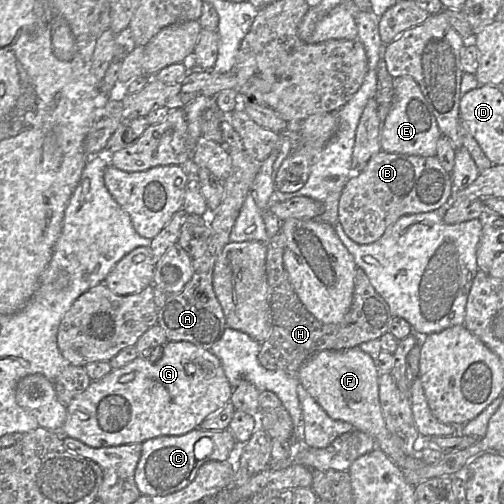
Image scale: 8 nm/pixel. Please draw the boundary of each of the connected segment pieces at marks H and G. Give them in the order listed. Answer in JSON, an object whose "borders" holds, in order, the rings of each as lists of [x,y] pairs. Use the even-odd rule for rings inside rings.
{"borders":[[[[281,230],[267,243],[265,271],[269,289],[272,329],[267,340],[261,342],[258,360],[268,370],[283,370],[297,375],[301,365],[312,355],[323,350],[344,350],[359,347],[362,343],[380,339],[389,331],[393,316],[386,301],[371,285],[363,270],[357,267],[350,309],[336,324],[317,320],[295,293],[283,264],[286,238]]],[[[168,341],[162,346],[161,352],[148,355],[147,358],[140,356],[131,361],[126,366],[112,371],[100,380],[92,381],[89,387],[77,395],[66,407],[67,417],[60,429],[60,435],[77,439],[93,448],[103,448],[111,446],[126,445],[132,443],[143,443],[146,440],[159,436],[180,436],[199,428],[201,424],[218,410],[222,409],[227,403],[231,403],[233,387],[231,386],[220,360],[210,351],[196,346],[187,341]]]]}

